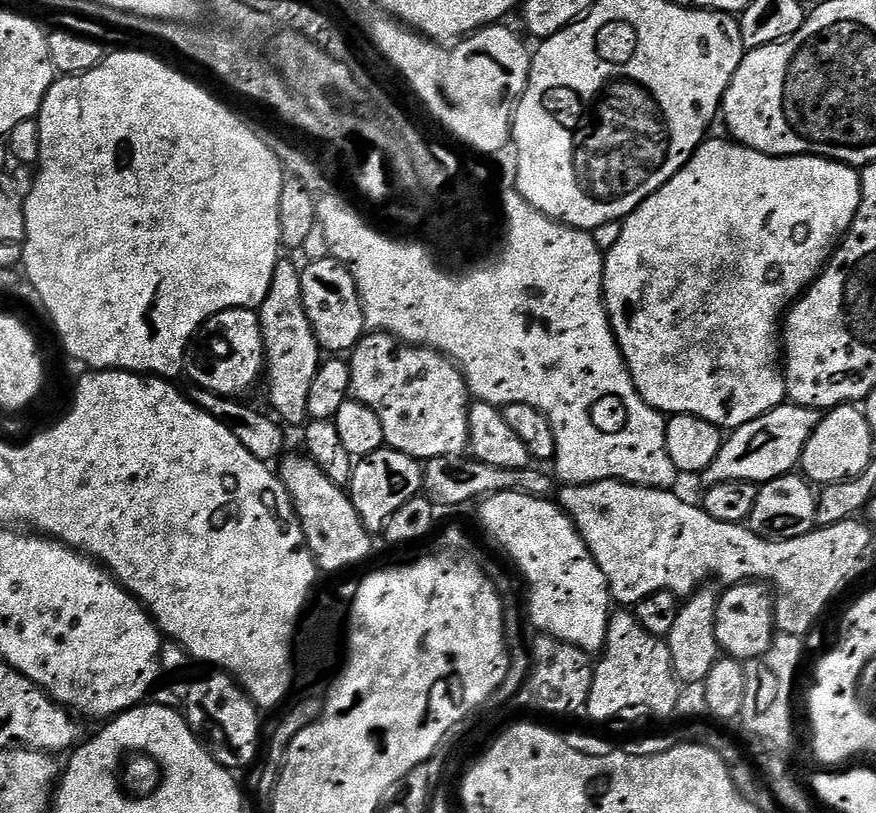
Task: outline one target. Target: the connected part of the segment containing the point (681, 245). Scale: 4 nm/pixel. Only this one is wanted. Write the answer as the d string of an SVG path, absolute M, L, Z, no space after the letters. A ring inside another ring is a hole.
M705 139L696 152L650 198L624 217L621 233L604 258L604 308L612 322L616 345L628 363L628 372L640 397L665 414L697 416L721 430L741 428L746 422L777 408L786 400L786 376L782 371L782 321L790 305L824 271L833 252L850 230L860 205L860 172L851 164L839 164L825 156L767 156L753 148L724 140Z

